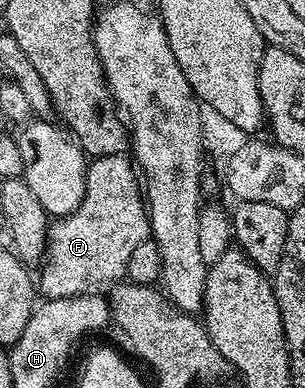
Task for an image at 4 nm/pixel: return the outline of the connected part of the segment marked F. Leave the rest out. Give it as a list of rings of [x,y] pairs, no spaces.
[[[126,154],[95,157],[88,162],[85,170],[85,194],[83,203],[66,217],[56,218],[49,227],[49,241],[45,244],[45,255],[39,277],[39,289],[45,292],[46,298],[78,297],[84,293],[92,293],[97,285],[108,286],[125,277],[127,263],[139,243],[150,240],[149,210],[143,192],[143,181],[139,169]]]

